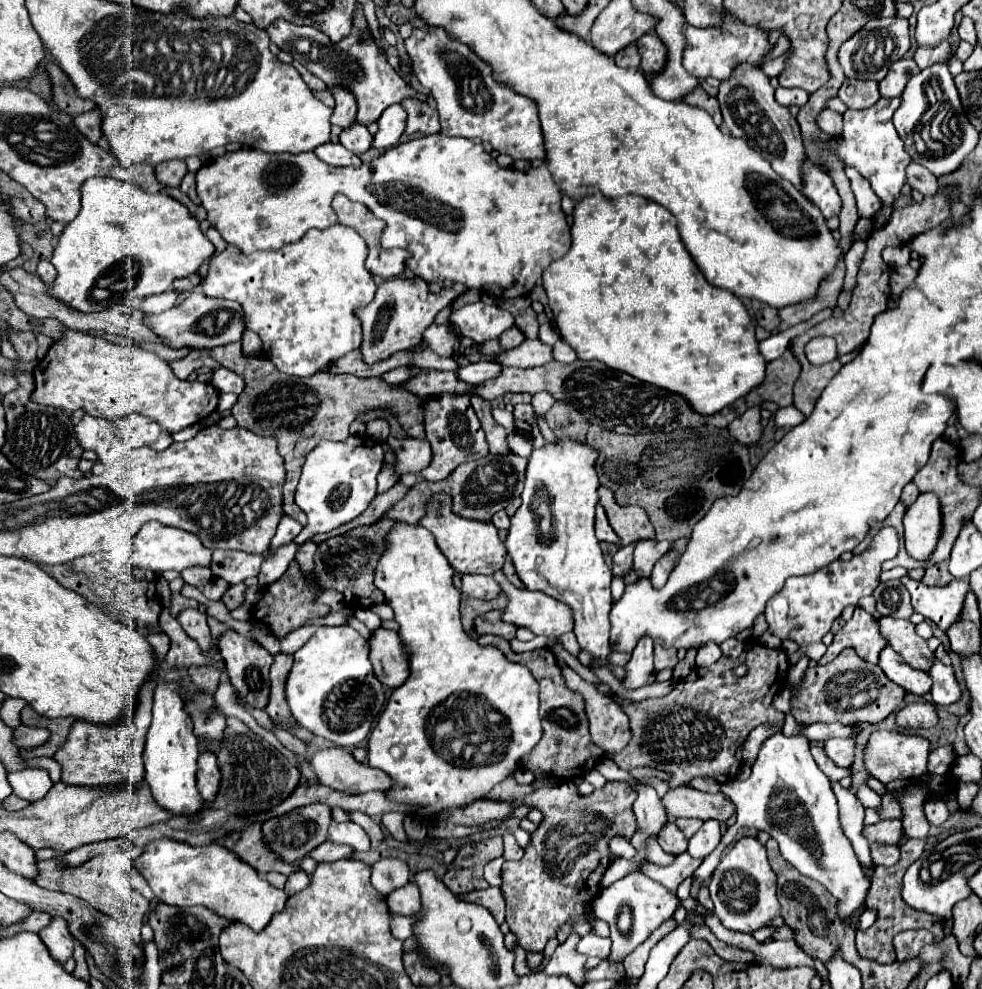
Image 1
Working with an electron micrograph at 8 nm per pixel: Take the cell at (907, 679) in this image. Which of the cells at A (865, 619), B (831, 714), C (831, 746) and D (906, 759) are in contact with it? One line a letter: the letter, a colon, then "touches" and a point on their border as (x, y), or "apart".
A: touches (880, 654)
B: touches (889, 679)
C: apart
D: apart

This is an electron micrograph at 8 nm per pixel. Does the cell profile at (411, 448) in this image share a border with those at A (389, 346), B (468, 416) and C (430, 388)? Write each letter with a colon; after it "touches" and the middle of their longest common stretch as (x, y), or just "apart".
A: apart
B: touches (430, 456)
C: apart

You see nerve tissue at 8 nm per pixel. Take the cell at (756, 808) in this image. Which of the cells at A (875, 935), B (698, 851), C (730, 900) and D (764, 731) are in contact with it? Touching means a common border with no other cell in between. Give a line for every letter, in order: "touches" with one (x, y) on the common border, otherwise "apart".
A: touches (868, 892)
B: touches (717, 845)
C: touches (720, 859)
D: touches (761, 747)

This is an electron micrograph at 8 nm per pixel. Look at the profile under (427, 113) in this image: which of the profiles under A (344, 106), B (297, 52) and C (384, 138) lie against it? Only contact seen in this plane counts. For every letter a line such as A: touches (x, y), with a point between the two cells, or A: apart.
A: apart
B: touches (414, 97)
C: touches (405, 119)

